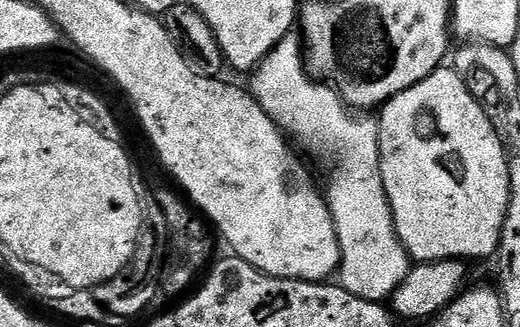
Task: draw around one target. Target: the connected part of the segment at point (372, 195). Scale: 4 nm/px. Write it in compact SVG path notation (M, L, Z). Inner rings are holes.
M295 31L285 34L247 80L247 91L280 131L332 167L326 199L340 247L338 283L358 298L387 301L414 264L396 234L386 188L382 186L379 119L349 108L331 86L310 75L301 37Z

